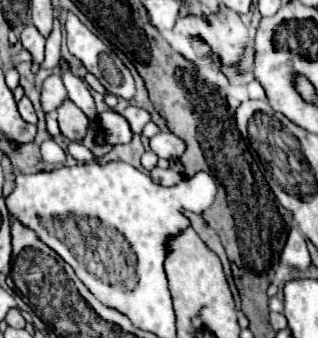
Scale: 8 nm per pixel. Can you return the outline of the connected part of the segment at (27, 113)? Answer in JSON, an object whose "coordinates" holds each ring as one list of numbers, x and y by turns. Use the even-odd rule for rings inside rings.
{"coordinates":[[23,97,17,105,19,105,19,113,21,113,21,117,23,117,25,121,29,121,29,123,37,123,37,117,35,117,33,105,31,105,31,101,29,101,27,97]]}

